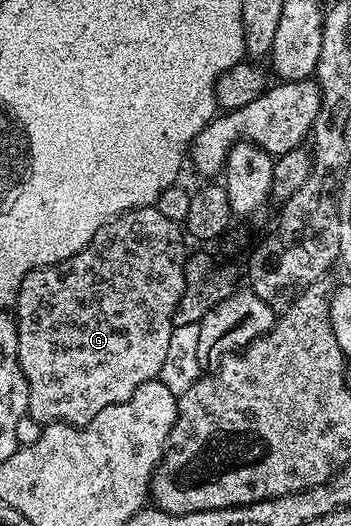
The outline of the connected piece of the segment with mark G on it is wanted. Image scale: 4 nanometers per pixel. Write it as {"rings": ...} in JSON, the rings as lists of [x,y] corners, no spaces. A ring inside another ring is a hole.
{"rings":[[[157,206],[134,208],[130,212],[120,214],[100,230],[96,230],[92,242],[88,242],[88,246],[72,254],[72,258],[62,260],[59,264],[47,264],[44,268],[33,268],[27,274],[18,291],[16,319],[18,322],[18,361],[20,370],[28,382],[29,419],[34,419],[38,426],[52,423],[81,426],[92,422],[92,418],[96,418],[100,410],[108,410],[108,406],[128,402],[128,398],[132,398],[132,394],[136,394],[136,390],[144,386],[144,382],[158,379],[160,366],[164,366],[164,357],[168,350],[168,338],[172,338],[172,330],[176,326],[174,312],[186,291],[184,270],[188,249],[182,241],[182,236],[184,237],[184,232],[179,221],[164,218],[164,214],[160,214]]]}

